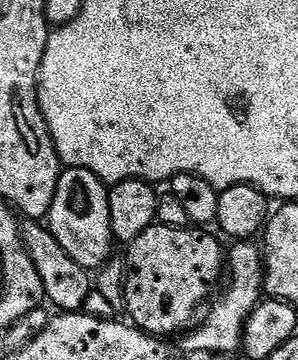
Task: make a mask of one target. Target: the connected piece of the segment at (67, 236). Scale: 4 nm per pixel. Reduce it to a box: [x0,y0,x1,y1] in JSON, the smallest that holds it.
[47,168,115,271]

